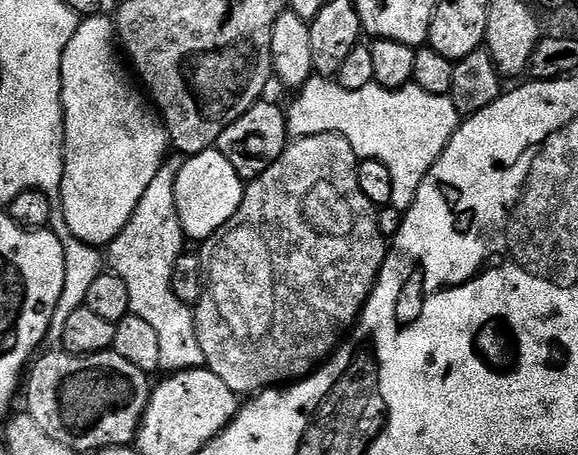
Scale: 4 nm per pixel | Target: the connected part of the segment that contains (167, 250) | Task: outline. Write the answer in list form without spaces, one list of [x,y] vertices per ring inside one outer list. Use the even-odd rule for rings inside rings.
[[[169,155],[158,174],[154,174],[154,182],[146,186],[146,194],[142,194],[130,222],[126,222],[124,229],[106,248],[107,267],[122,278],[126,290],[130,290],[131,315],[154,326],[158,334],[160,372],[164,374],[205,367],[193,305],[182,302],[182,298],[174,294],[172,285],[178,258],[186,251],[186,237],[174,202],[174,182],[184,161],[183,155]]]

